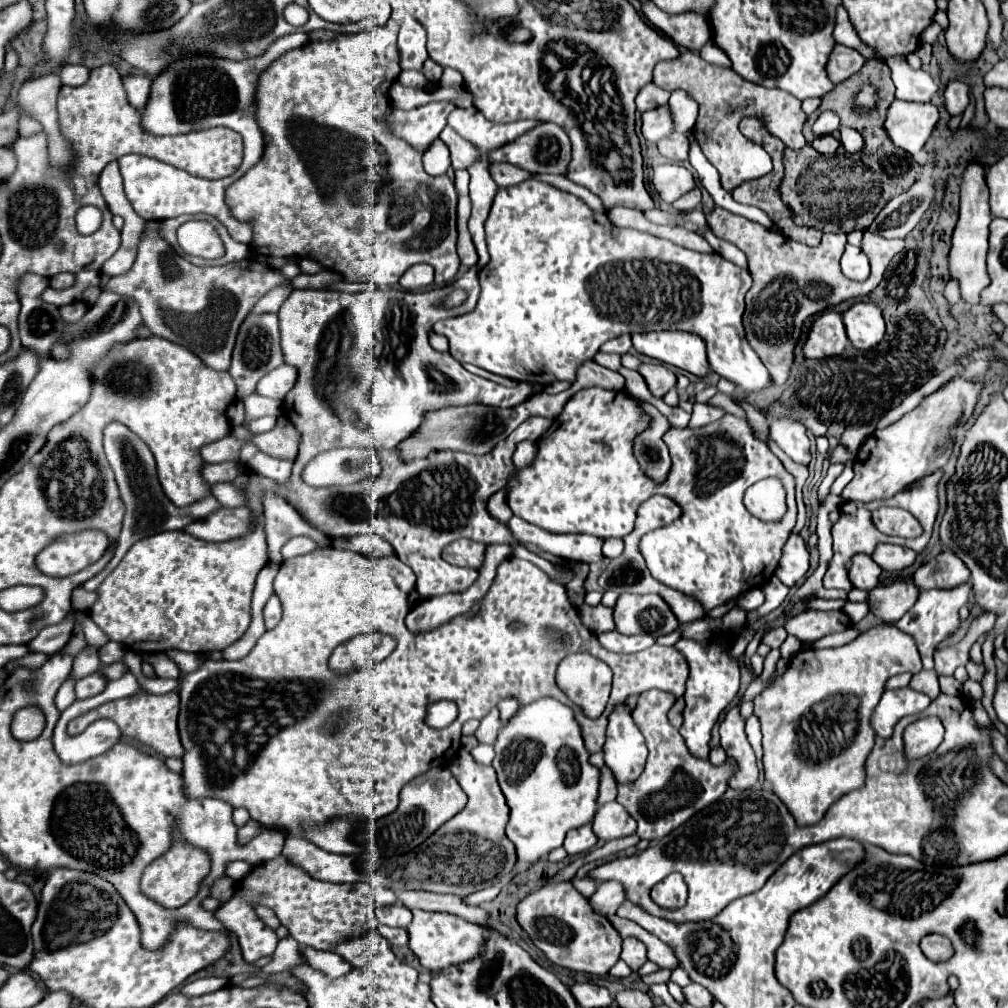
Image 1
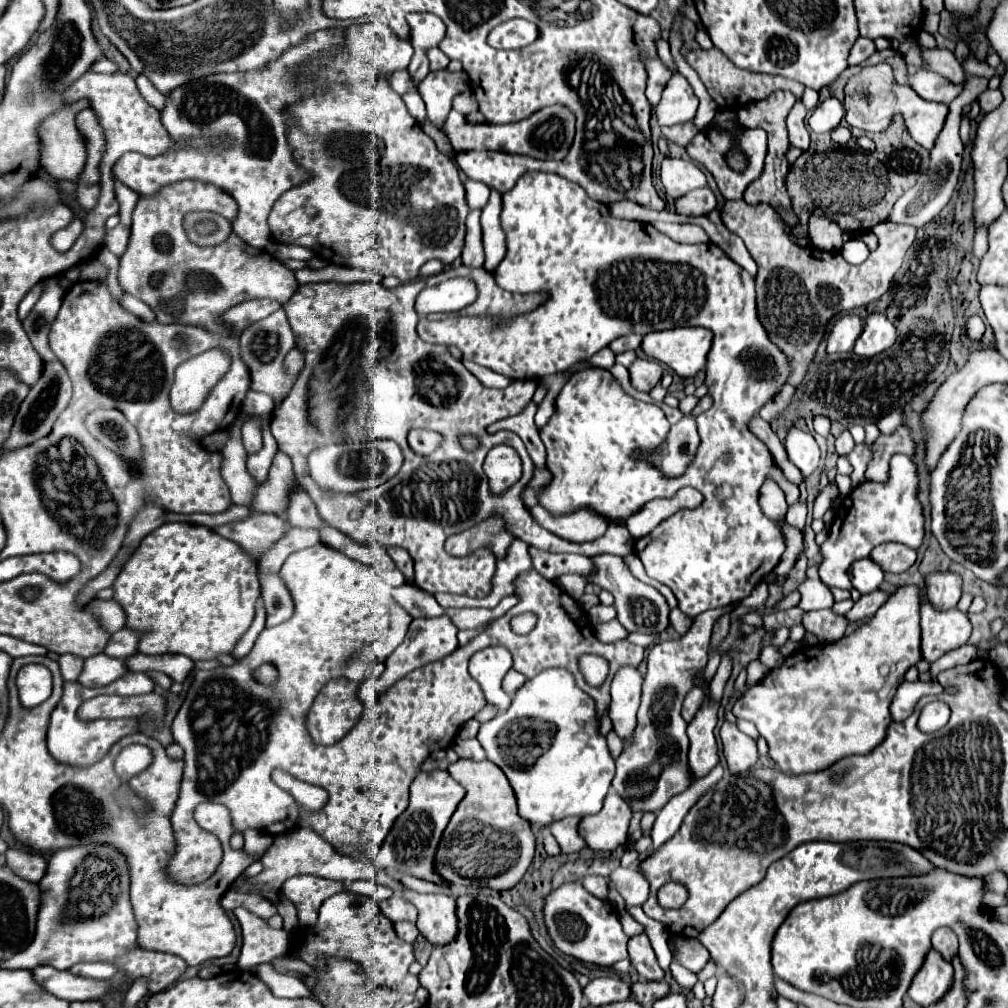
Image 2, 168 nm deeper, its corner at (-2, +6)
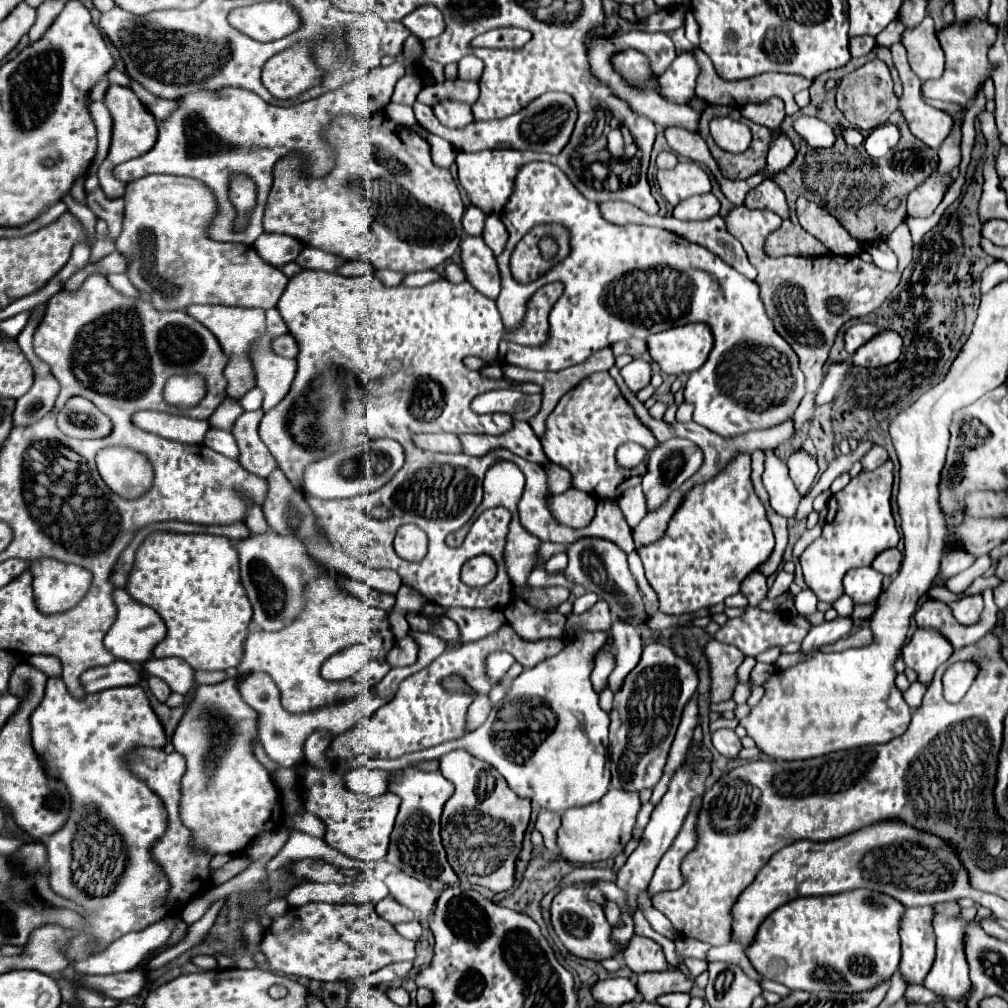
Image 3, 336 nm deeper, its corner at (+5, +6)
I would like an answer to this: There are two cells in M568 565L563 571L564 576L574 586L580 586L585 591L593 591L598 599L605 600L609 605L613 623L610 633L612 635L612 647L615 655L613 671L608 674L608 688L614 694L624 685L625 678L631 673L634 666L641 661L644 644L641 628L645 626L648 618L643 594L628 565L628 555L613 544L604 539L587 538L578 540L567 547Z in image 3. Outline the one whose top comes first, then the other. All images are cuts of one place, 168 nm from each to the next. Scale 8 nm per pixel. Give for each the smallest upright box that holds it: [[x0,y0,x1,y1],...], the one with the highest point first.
[[563,538,648,629],[607,619,644,695]]

